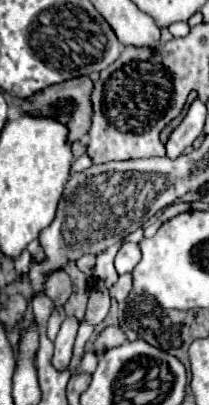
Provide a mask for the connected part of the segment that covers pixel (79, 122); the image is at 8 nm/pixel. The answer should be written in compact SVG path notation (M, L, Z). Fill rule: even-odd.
M80 76L76 80L66 80L64 84L54 84L52 88L36 92L32 98L26 98L20 106L20 110L28 116L36 118L52 118L62 122L68 128L68 144L80 140L88 132L92 106L90 106L90 94L92 94L92 80L88 76Z

